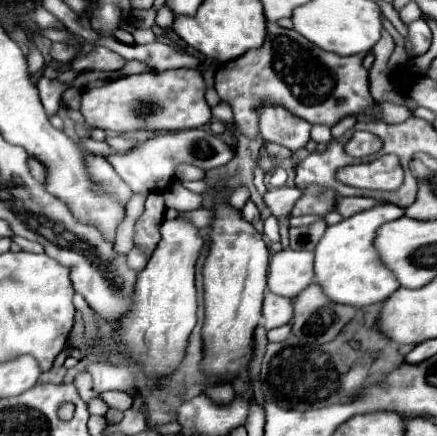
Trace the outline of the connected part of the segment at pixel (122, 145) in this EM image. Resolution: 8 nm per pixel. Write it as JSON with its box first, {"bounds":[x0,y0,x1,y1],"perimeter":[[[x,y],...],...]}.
{"bounds":[105,135,136,152],"perimeter":[[[131,135],[108,136],[105,141],[116,152],[125,152],[136,145],[136,138]]]}

